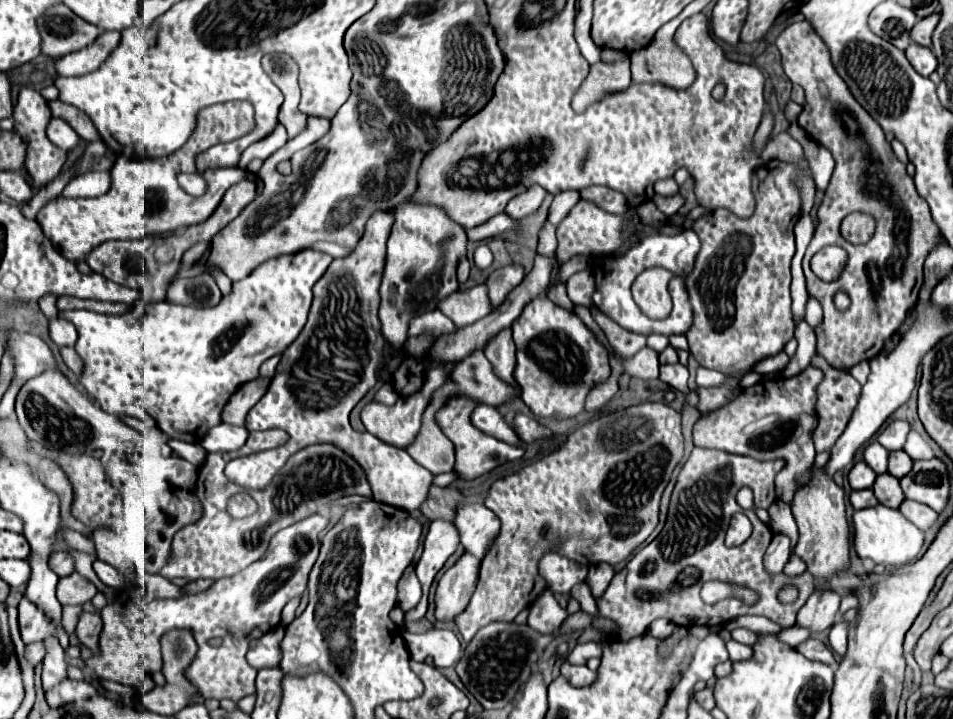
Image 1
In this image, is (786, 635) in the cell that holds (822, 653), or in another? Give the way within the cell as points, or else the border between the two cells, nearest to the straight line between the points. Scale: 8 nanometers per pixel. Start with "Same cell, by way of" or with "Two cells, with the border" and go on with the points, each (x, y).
Two cells, with the border (797, 649), (797, 646), (799, 646), (799, 644), (802, 644), (803, 642), (805, 642), (805, 640), (808, 640), (811, 636)

